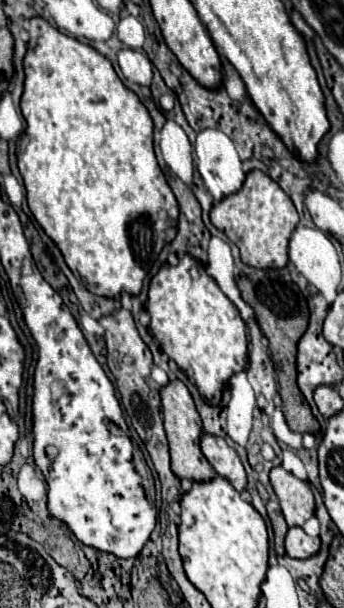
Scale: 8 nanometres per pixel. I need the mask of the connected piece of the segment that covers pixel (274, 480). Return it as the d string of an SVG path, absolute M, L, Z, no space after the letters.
M273 467L269 479L275 489L275 495L279 497L279 505L287 525L303 525L315 511L315 501L309 483L297 479L283 467Z

